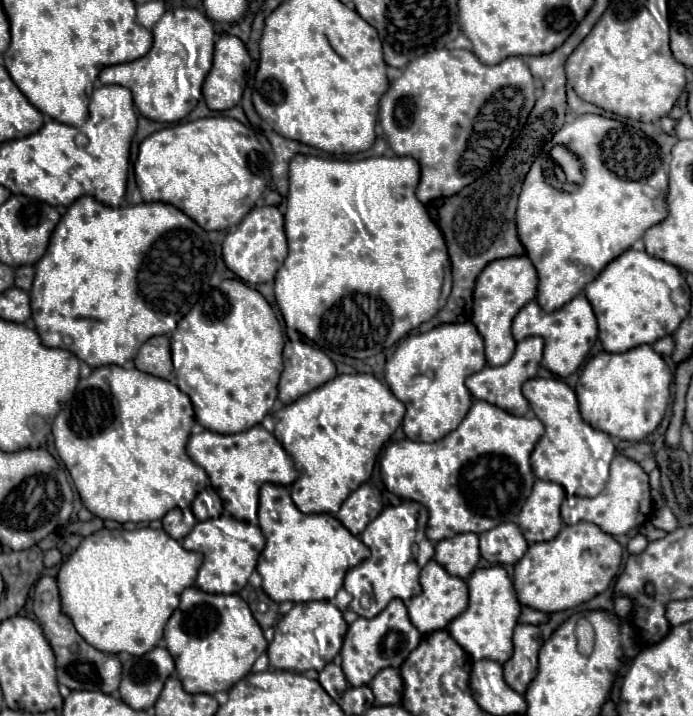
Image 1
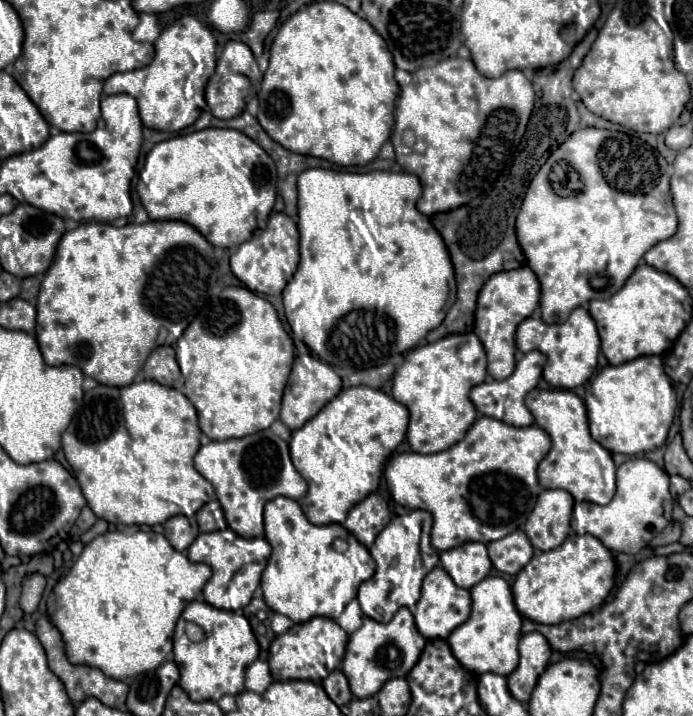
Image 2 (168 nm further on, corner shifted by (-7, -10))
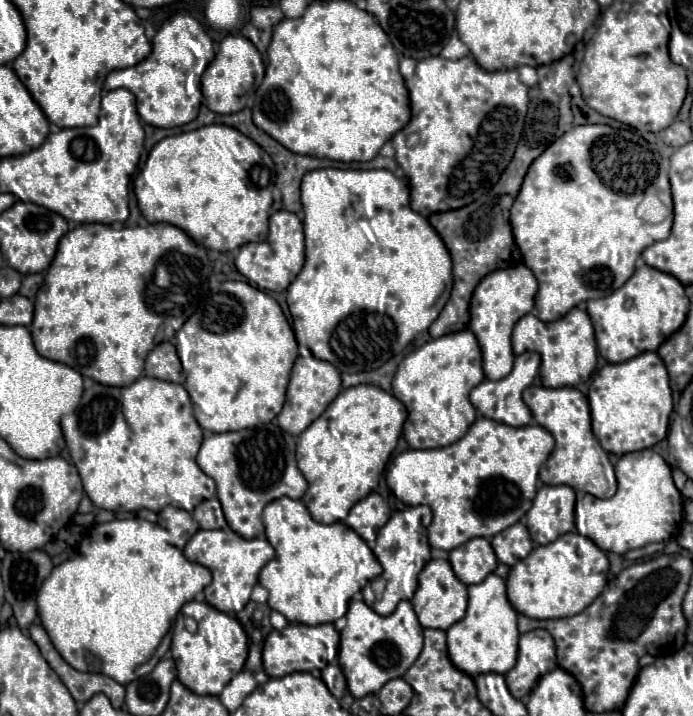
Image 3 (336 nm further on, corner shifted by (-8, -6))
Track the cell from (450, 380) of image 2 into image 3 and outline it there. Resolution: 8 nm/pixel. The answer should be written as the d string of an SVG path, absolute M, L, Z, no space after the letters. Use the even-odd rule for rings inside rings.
M470 329L432 339L398 365L392 381L392 395L408 409L404 437L412 449L434 449L456 443L476 419L468 395L484 379L482 353Z

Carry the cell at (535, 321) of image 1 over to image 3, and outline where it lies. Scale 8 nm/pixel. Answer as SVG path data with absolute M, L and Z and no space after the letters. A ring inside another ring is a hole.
M574 307L568 315L562 319L556 319L552 323L540 321L536 315L528 313L524 315L512 333L512 349L516 355L524 351L536 351L542 357L540 365L540 377L544 387L566 387L566 385L578 385L586 381L592 371L596 369L598 359L596 337L592 321L588 319L588 313Z

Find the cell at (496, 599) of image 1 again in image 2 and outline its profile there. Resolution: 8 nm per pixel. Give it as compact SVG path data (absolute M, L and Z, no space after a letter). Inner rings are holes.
M485 577L475 587L471 587L471 601L473 605L469 619L447 639L455 659L459 659L467 671L477 675L487 671L509 675L519 663L517 643L521 637L521 615L515 611L511 587L501 577Z

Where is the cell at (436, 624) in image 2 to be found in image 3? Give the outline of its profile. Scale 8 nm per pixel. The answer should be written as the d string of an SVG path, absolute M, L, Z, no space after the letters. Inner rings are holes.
M432 559L418 577L418 589L412 599L412 607L418 615L418 621L426 629L446 631L450 625L460 621L468 607L468 587L456 579L450 563L446 559Z

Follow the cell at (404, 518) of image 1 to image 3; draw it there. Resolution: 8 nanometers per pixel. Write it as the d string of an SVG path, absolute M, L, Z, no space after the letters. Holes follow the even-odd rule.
M424 505L406 507L404 511L398 511L394 517L390 517L390 521L378 531L374 555L384 569L380 577L386 581L386 587L380 595L376 595L372 585L366 585L362 589L364 603L368 603L368 607L372 607L378 615L390 615L402 599L408 601L412 599L418 587L418 575L424 569L424 565L430 561L430 547L422 541L422 531L424 531L422 515L424 515Z

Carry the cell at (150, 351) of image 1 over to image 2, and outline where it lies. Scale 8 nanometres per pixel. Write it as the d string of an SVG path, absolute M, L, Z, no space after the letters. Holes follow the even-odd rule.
M171 345L157 347L149 355L149 359L143 367L143 373L145 373L145 379L157 381L165 387L173 387L173 389L183 387L183 375L179 371L179 365L175 361L175 349Z

